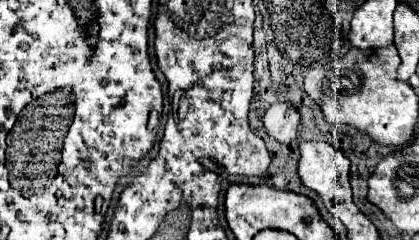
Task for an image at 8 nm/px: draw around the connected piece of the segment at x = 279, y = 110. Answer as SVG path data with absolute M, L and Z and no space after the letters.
M274 102L274 104L266 110L262 122L264 122L266 132L268 132L272 138L276 138L276 140L282 142L282 144L290 144L290 142L294 142L296 136L298 136L300 114L298 114L298 110L296 110L292 104L288 104L288 102Z

